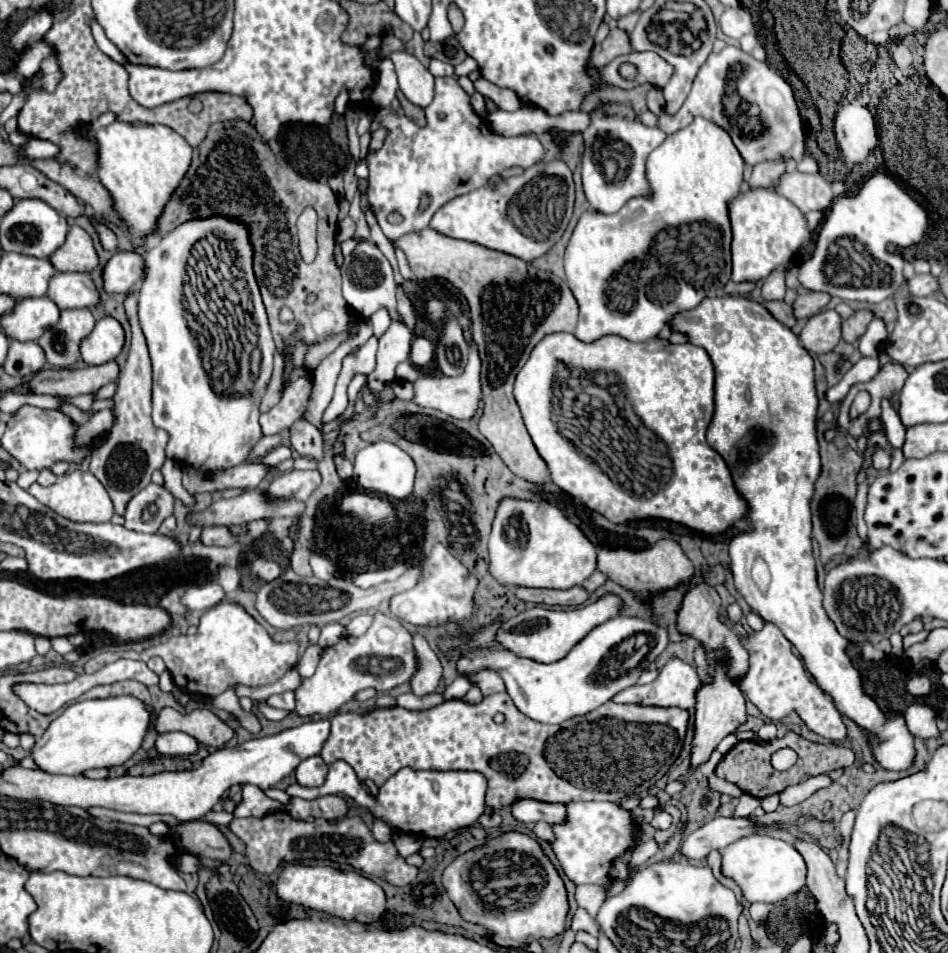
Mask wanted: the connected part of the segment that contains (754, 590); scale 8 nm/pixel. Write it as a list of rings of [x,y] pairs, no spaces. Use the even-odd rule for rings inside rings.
[[[728,295],[728,297],[714,297],[714,299],[708,297],[708,299],[704,299],[698,307],[694,307],[694,309],[690,309],[690,311],[684,311],[684,313],[676,315],[676,317],[672,319],[670,325],[672,325],[674,331],[686,333],[694,345],[704,347],[704,349],[708,351],[712,363],[714,363],[714,373],[716,373],[716,379],[714,379],[714,407],[716,407],[716,409],[714,409],[714,417],[712,417],[712,421],[710,421],[710,425],[708,425],[708,431],[706,431],[706,441],[708,441],[708,445],[710,445],[712,449],[716,449],[716,451],[722,455],[722,459],[728,463],[730,475],[732,475],[732,479],[734,479],[734,487],[736,487],[738,495],[740,495],[740,497],[746,501],[746,505],[748,505],[748,513],[744,515],[746,531],[742,531],[742,533],[738,533],[736,537],[730,539],[730,551],[732,551],[732,557],[730,557],[730,569],[732,569],[732,575],[734,575],[736,589],[738,589],[740,595],[746,599],[746,603],[752,607],[752,611],[756,611],[764,621],[774,623],[776,627],[780,627],[780,631],[784,633],[784,637],[786,637],[786,639],[796,647],[796,651],[800,653],[800,657],[802,657],[802,661],[804,661],[808,673],[816,679],[818,687],[820,687],[826,695],[832,697],[836,709],[838,709],[844,717],[848,717],[850,721],[854,721],[858,727],[866,729],[866,731],[872,735],[872,739],[870,739],[870,749],[872,749],[874,761],[876,761],[882,769],[888,769],[888,771],[906,771],[908,767],[912,767],[914,757],[916,757],[914,735],[908,731],[906,721],[904,721],[902,715],[898,715],[898,713],[886,715],[886,713],[878,707],[878,703],[872,701],[872,697],[868,697],[868,695],[864,693],[862,675],[860,675],[860,671],[852,665],[852,661],[850,661],[850,657],[848,657],[848,653],[846,653],[848,641],[836,631],[834,623],[828,619],[828,615],[826,615],[826,611],[824,611],[824,607],[822,607],[822,591],[818,589],[818,583],[816,583],[816,569],[814,569],[814,557],[812,557],[812,539],[810,539],[810,531],[812,531],[810,501],[812,501],[814,483],[816,483],[816,479],[818,479],[818,475],[820,475],[820,453],[818,453],[818,437],[816,437],[818,393],[816,393],[816,377],[814,377],[814,359],[812,359],[810,353],[800,345],[798,337],[796,337],[788,327],[784,327],[780,321],[776,321],[776,319],[770,315],[770,311],[768,311],[766,307],[762,307],[760,303],[756,303],[756,301],[752,301],[752,299],[746,299],[746,297],[732,297],[732,295]],[[756,429],[766,431],[766,433],[762,433],[762,435],[764,435],[762,443],[752,443],[752,441],[754,441],[754,435],[756,435],[756,433],[752,433],[752,431],[756,431]],[[744,443],[752,443],[750,449],[740,449]],[[742,451],[750,451],[752,457],[750,457],[748,461],[746,461],[746,455],[744,455],[744,459],[740,459],[740,453],[742,453]]]

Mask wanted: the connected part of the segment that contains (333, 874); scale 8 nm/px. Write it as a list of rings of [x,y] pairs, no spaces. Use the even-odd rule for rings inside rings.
[[[288,863],[276,881],[276,893],[288,903],[298,903],[358,923],[374,923],[386,911],[386,897],[380,885],[354,871],[341,871],[323,864]]]

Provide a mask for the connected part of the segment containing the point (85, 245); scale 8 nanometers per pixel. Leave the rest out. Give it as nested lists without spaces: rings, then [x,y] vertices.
[[[74,225],[68,231],[64,245],[50,257],[50,263],[56,267],[56,271],[62,271],[62,273],[68,273],[68,271],[90,273],[98,267],[100,259],[94,249],[92,237],[82,227]]]

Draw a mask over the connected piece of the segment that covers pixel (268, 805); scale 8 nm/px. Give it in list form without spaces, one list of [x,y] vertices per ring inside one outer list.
[[[244,785],[244,801],[234,809],[234,817],[264,817],[268,813],[278,813],[284,809],[282,803],[268,799],[262,789],[254,785]]]

